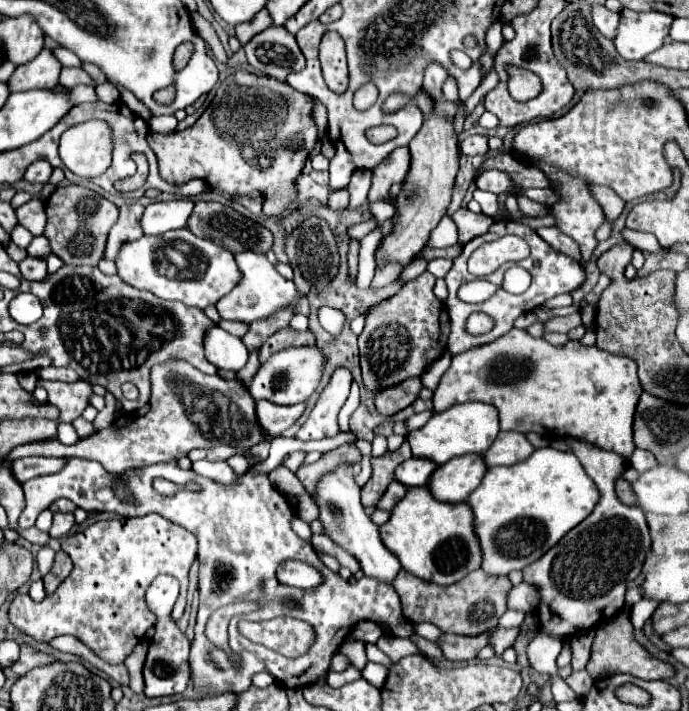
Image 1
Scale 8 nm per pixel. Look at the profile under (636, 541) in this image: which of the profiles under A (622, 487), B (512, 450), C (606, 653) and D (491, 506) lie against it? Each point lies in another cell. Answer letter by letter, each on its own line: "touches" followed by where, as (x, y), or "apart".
A: touches (618, 497)
B: apart
C: touches (610, 618)
D: touches (583, 518)

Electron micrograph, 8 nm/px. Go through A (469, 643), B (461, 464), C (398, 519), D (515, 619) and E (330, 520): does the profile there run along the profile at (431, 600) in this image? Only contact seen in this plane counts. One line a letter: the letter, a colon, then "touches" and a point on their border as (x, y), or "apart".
A: touches (467, 635)
B: apart
C: touches (433, 582)
D: touches (500, 617)
E: touches (396, 576)

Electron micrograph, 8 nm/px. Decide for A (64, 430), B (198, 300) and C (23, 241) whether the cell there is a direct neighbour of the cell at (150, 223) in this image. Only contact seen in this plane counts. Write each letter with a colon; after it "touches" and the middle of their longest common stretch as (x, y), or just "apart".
A: apart
B: touches (164, 233)
C: apart

